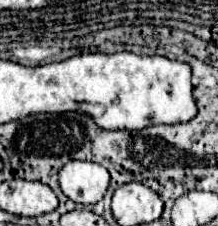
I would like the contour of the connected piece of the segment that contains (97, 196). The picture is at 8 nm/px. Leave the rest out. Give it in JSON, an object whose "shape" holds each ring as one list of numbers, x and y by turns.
{"shape":[[70,161,60,171,60,187,74,203,98,203,110,183,106,167,94,161]]}

